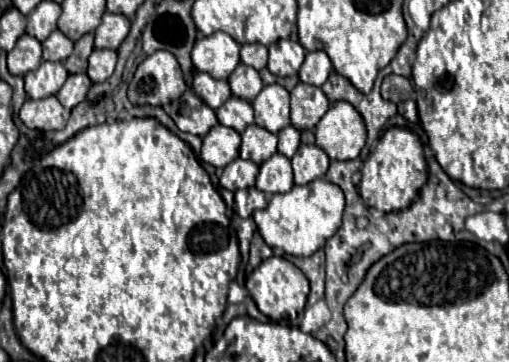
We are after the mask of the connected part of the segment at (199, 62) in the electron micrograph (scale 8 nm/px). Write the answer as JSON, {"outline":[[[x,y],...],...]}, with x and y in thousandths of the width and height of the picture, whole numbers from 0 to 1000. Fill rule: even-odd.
{"outline":[[[442,88],[391,105],[375,144],[379,182],[422,221],[446,221],[470,177],[470,122]]]}

